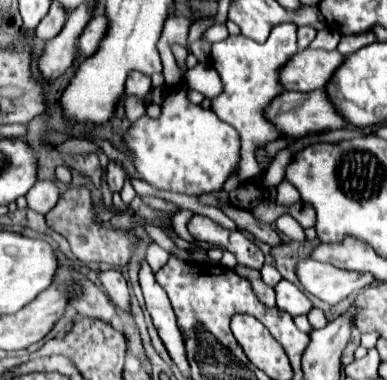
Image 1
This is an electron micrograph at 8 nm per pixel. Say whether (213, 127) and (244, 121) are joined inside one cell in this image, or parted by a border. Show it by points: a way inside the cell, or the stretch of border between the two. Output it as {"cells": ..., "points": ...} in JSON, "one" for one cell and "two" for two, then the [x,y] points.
{"cells":"two","points":[[212,109],[220,120],[230,123],[239,131],[241,138],[239,174],[230,177],[228,183],[224,186],[224,190]]}

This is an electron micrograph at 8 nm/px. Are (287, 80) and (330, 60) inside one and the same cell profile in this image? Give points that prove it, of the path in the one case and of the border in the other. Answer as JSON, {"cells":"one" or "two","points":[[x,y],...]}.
{"cells":"one","points":[[318,73]]}

